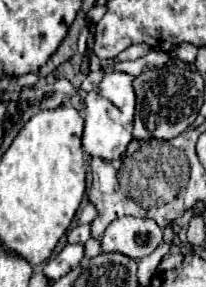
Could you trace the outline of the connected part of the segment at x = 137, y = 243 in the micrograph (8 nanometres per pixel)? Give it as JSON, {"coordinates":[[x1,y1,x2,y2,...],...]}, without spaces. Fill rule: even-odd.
{"coordinates":[[124,216,106,228,102,236,102,250,120,252,138,260,150,256,160,242,162,230,154,220]]}

